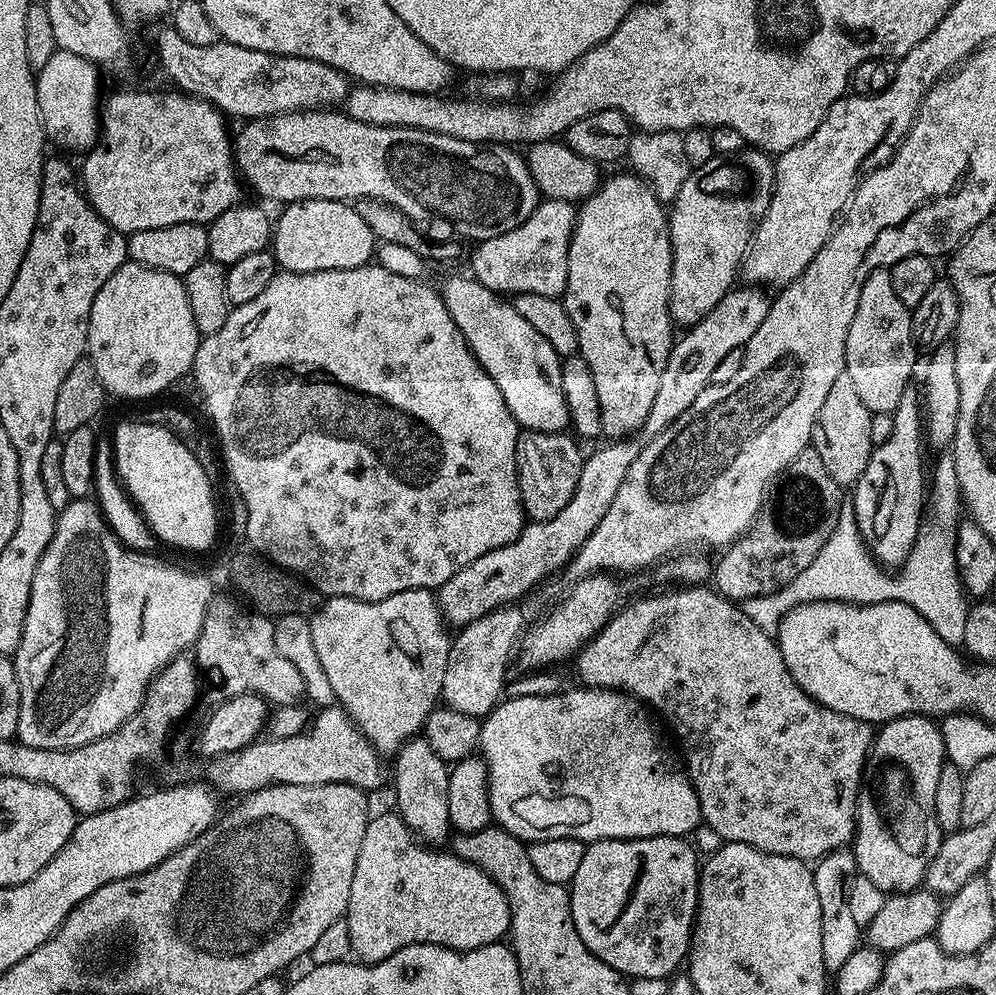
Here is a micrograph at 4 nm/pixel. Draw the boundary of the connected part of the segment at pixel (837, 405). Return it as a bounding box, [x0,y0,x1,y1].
[811,371,874,485]

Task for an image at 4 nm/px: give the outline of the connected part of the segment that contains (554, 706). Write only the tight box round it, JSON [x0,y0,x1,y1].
[479,686,702,842]

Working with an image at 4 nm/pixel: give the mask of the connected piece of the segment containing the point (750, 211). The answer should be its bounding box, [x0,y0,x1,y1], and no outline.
[667,146,775,325]

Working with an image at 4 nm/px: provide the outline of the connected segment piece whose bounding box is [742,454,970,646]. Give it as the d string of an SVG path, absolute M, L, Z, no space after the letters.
M940 454L936 460L936 469L930 472L930 492L936 495L936 517L932 524L921 523L918 538L910 550L907 560L899 565L891 576L876 563L868 547L860 537L856 515L851 503L841 503L838 522L826 538L822 550L818 550L814 562L798 574L786 586L774 594L755 596L743 601L746 615L761 628L772 634L780 627L780 617L796 608L799 604L809 604L815 600L847 600L850 604L877 604L878 602L906 602L918 610L934 626L938 638L953 646L963 645L966 634L966 618L970 607L970 597L960 582L960 571L956 565L956 530L962 516L962 501L958 486L958 470L954 466L954 457Z

